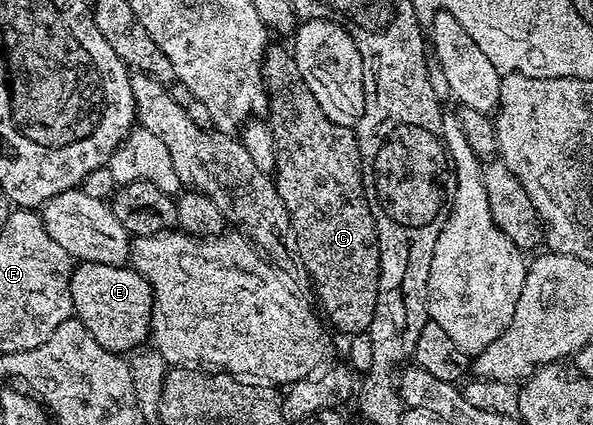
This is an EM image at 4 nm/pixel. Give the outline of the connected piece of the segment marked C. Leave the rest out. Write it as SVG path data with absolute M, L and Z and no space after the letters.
M273 42L266 47L261 73L265 76L265 91L269 94L267 120L273 129L277 147L277 193L279 198L283 198L283 206L287 206L289 211L297 249L305 270L309 273L311 288L317 291L317 300L322 308L320 311L323 316L325 311L324 319L330 325L333 323L341 332L368 333L375 318L381 251L377 245L375 218L369 209L356 131L331 122L331 118L323 114L315 94L311 94L307 82L303 82L303 74L299 74L299 66L293 61L292 51L286 45L284 48Z

